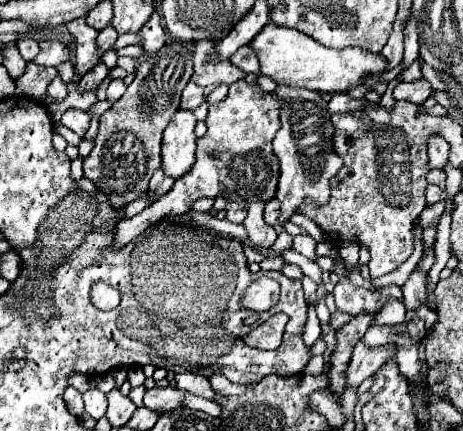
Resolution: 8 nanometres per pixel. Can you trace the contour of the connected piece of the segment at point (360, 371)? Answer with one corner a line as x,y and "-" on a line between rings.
359,342
353,350
353,358
351,358
347,374
345,374
347,376
347,388
349,386
357,388
365,378
373,376
391,356
393,356
391,344
369,348
363,342

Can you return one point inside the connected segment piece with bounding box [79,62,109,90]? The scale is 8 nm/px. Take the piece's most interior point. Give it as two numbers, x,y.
91,80

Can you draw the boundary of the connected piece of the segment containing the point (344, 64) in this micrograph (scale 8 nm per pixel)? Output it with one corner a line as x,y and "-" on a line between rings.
273,22
265,24
265,28
251,40
249,44
259,58
259,70
263,76
269,76
279,86
299,86
315,92
347,92
349,88
359,86
361,78
367,74
381,74
387,62
381,54
367,52
363,48
325,48
305,36
299,30
283,28

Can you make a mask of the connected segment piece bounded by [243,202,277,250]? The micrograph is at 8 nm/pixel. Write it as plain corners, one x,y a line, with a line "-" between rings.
263,202
249,204
249,214
247,214
243,226
249,232
249,240
253,242
253,246
257,246
259,250
267,250
273,246
277,232
273,226
267,226
263,220

